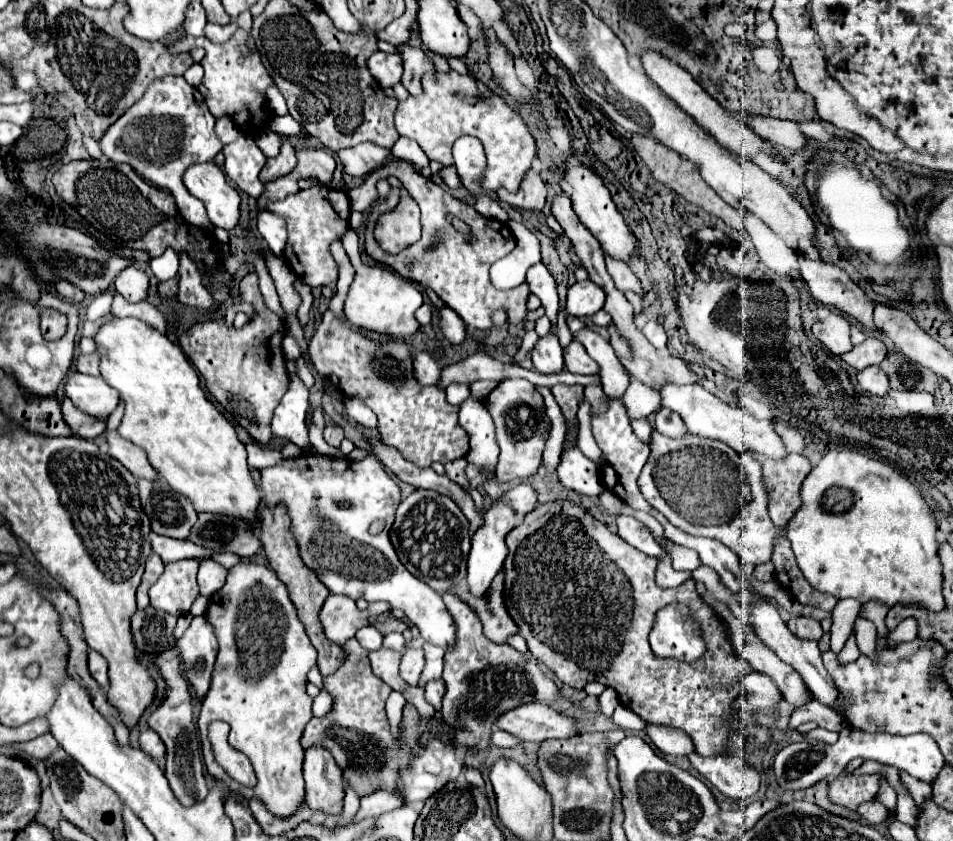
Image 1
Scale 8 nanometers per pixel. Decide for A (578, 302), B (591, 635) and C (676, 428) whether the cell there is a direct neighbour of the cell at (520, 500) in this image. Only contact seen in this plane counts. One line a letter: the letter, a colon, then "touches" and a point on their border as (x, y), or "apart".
A: apart
B: touches (528, 514)
C: apart

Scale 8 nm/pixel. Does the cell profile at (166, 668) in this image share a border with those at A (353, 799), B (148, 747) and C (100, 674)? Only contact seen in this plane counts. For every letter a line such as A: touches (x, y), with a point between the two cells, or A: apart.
A: apart
B: touches (161, 740)
C: apart

